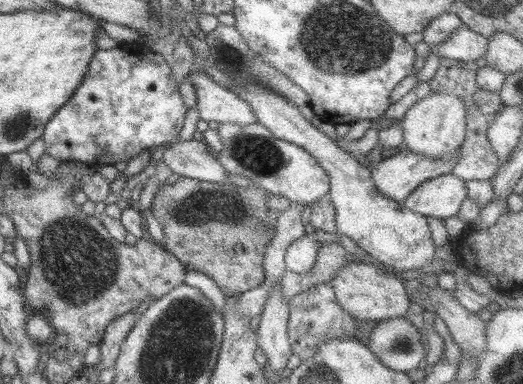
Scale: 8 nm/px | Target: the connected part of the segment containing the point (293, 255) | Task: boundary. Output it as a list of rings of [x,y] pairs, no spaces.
[[[303,234],[303,237],[293,241],[287,247],[287,251],[283,255],[284,269],[297,275],[306,274],[313,267],[317,250],[315,238]]]

